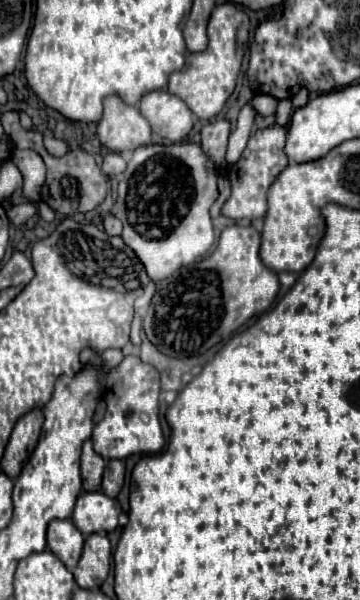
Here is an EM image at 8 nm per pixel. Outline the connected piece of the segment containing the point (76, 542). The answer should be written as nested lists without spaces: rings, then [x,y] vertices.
[[[51,520],[47,526],[47,546],[69,570],[73,570],[83,552],[83,534],[71,520]]]

